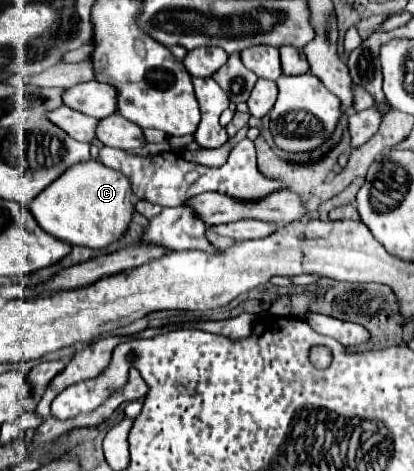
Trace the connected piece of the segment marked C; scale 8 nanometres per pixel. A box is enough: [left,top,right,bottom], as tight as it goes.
[30,160,134,248]

